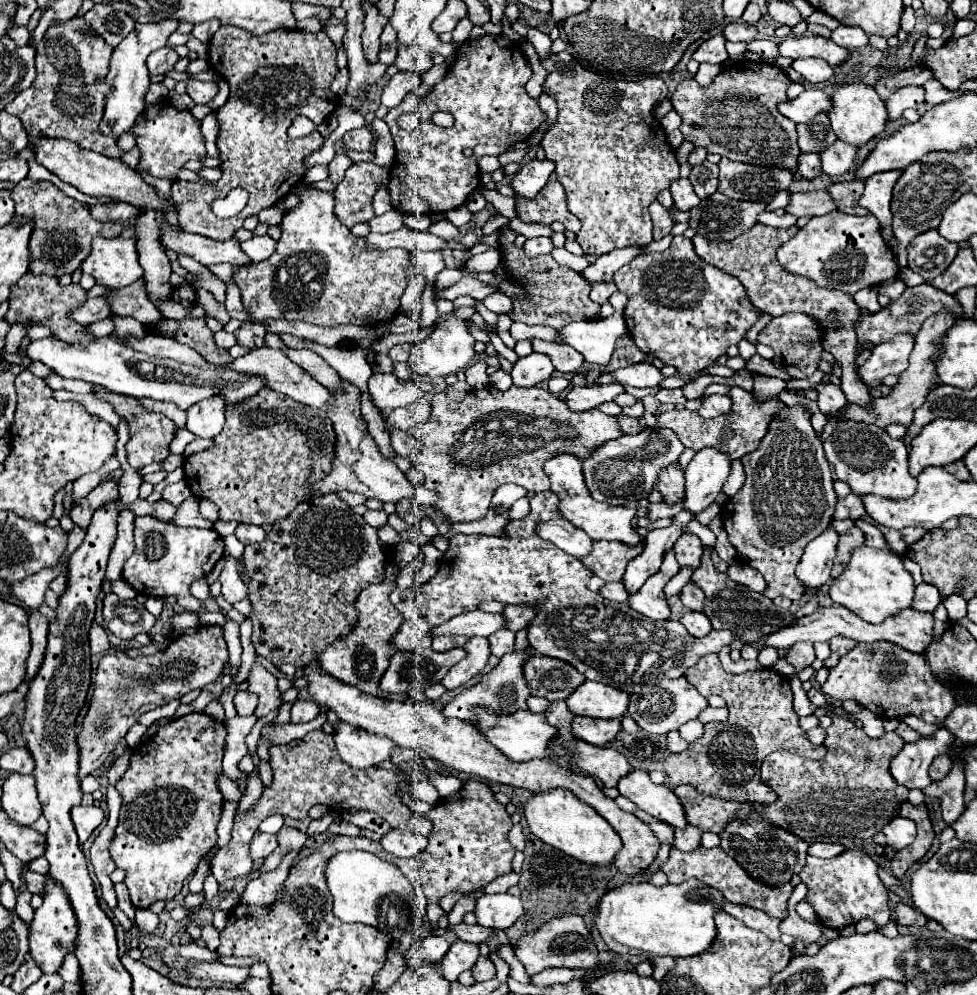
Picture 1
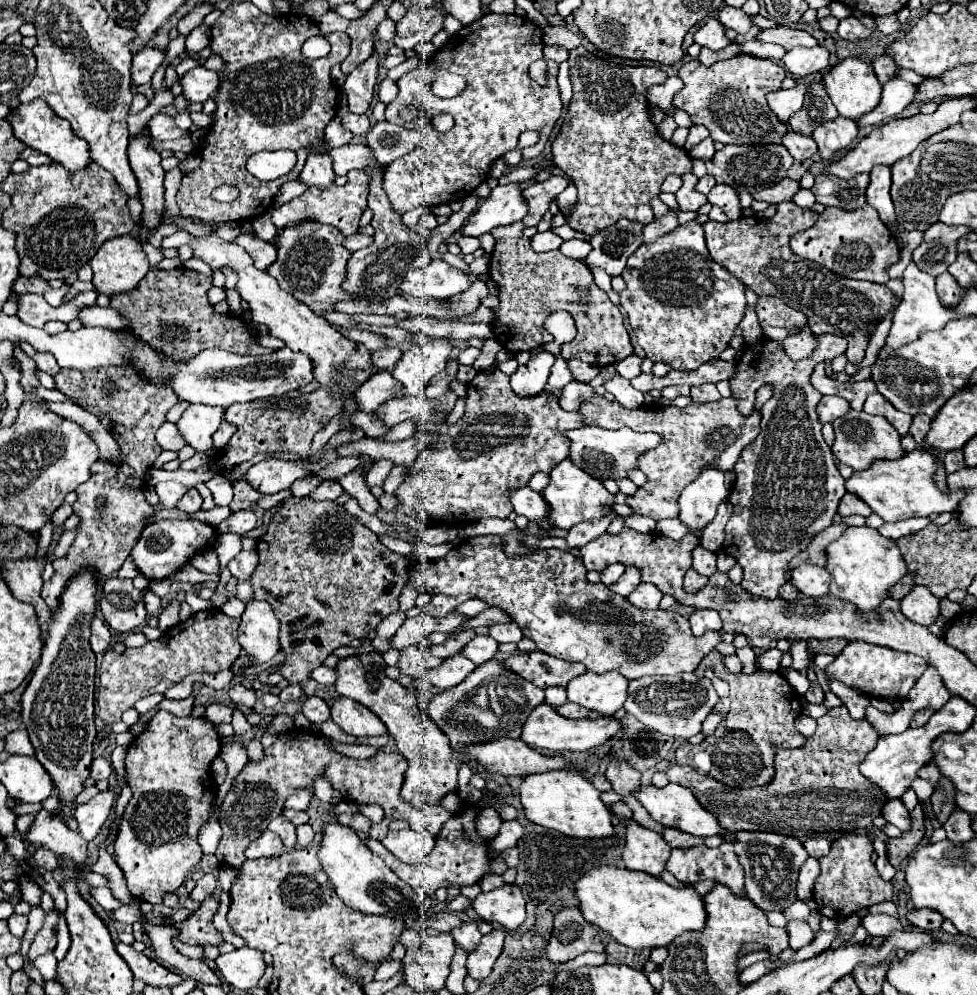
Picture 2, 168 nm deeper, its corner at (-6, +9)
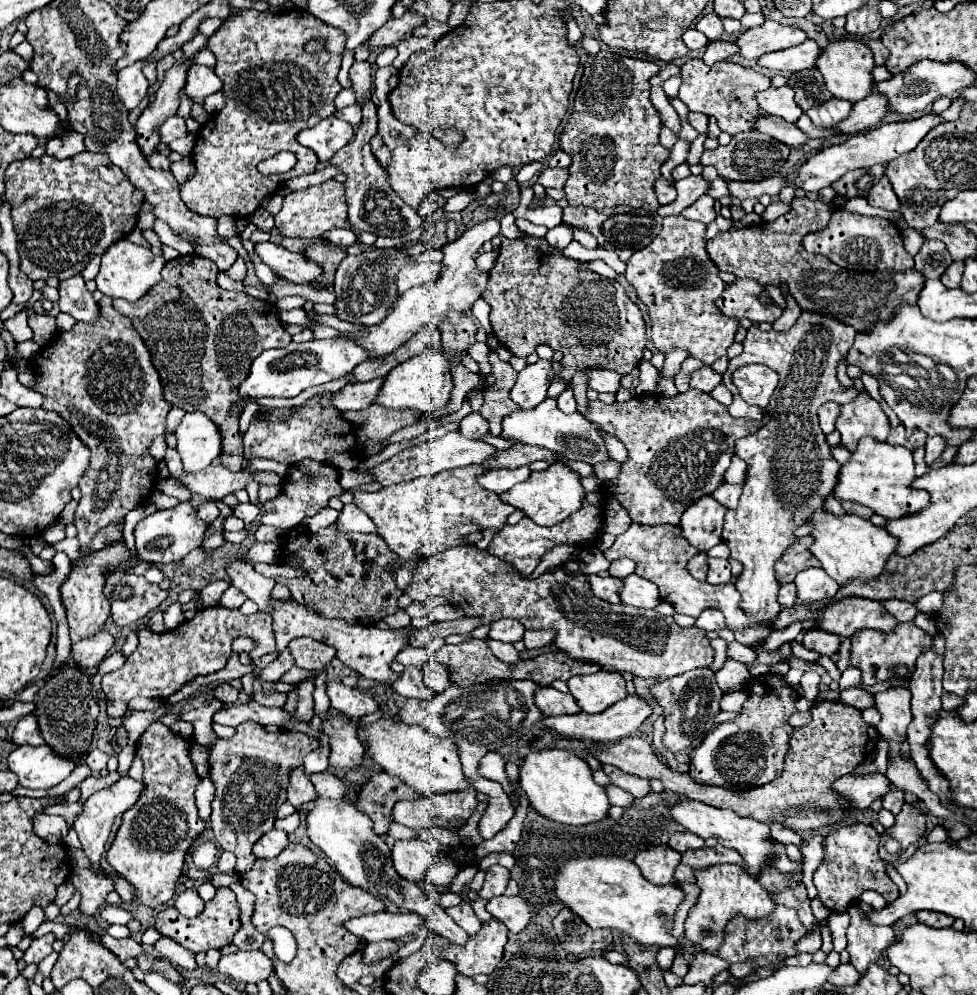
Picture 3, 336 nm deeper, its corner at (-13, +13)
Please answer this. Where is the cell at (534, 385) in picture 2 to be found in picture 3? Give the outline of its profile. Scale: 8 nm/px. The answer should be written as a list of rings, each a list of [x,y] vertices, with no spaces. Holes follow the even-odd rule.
[[[540,359],[534,365],[528,365],[524,371],[518,373],[516,385],[512,387],[512,401],[524,409],[532,409],[546,399],[546,391],[550,387],[548,373],[552,369],[552,361]]]

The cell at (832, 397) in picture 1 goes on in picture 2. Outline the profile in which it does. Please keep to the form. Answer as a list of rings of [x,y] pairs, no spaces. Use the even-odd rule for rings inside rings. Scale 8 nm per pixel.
[[[823,397],[817,405],[821,423],[833,423],[837,417],[845,415],[847,411],[849,411],[849,403],[843,397]]]

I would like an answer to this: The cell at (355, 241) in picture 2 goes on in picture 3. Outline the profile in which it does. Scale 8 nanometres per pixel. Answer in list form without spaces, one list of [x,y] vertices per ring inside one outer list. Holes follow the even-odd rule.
[[[332,229],[330,233],[324,233],[324,239],[328,239],[330,243],[334,243],[338,247],[348,247],[358,241],[358,237],[354,235],[352,229]]]

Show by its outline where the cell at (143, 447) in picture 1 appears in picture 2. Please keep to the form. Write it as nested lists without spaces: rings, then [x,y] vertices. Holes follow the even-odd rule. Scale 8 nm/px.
[[[61,369],[55,377],[55,389],[71,397],[77,405],[95,413],[97,417],[107,415],[111,419],[111,429],[119,445],[119,461],[97,461],[91,467],[91,477],[75,489],[77,501],[73,513],[81,519],[77,525],[77,535],[67,555],[53,561],[55,573],[43,583],[41,597],[55,611],[63,595],[65,583],[71,581],[79,571],[91,569],[97,579],[111,577],[123,565],[125,557],[131,553],[135,541],[143,531],[143,521],[155,513],[147,505],[143,491],[147,487],[145,473],[155,463],[161,447],[155,441],[155,431],[165,423],[165,413],[177,403],[171,389],[159,389],[159,385],[149,385],[143,377],[135,377],[131,369]]]

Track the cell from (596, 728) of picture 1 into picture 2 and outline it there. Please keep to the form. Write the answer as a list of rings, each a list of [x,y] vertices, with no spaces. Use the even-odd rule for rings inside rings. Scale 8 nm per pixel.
[[[569,701],[563,703],[563,705],[559,705],[559,707],[555,707],[555,709],[557,709],[559,715],[563,715],[567,719],[597,719],[597,717],[601,717],[599,713],[583,709],[581,705],[575,705],[575,703],[569,703]]]

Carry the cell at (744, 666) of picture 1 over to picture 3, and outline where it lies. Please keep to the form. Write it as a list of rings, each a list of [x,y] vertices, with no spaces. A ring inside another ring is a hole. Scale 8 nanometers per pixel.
[[[714,639],[712,641],[712,647],[714,647],[714,651],[716,651],[716,659],[714,659],[714,665],[710,667],[712,671],[716,671],[716,669],[720,669],[722,667],[722,663],[726,661],[726,651],[728,651],[728,643],[724,641],[724,639]]]

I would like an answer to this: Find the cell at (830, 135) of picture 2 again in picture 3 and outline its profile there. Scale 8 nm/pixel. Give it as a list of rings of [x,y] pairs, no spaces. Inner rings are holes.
[[[830,99],[828,103],[822,103],[814,109],[810,109],[806,115],[812,119],[812,123],[820,129],[832,129],[832,135],[842,135],[836,131],[836,125],[844,121],[852,111],[852,103],[842,101],[842,99]]]

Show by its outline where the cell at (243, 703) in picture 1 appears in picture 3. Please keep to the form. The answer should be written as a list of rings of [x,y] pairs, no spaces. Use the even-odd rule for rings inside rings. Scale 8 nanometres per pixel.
[[[220,683],[216,689],[214,689],[214,697],[222,699],[224,703],[236,703],[238,701],[238,695],[240,691],[228,683]]]

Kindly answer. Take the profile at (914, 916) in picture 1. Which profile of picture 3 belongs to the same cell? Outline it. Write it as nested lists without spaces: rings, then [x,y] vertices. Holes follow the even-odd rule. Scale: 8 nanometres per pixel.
[[[918,911],[916,919],[928,927],[950,927],[954,923],[954,917],[944,913],[934,913],[934,911]]]

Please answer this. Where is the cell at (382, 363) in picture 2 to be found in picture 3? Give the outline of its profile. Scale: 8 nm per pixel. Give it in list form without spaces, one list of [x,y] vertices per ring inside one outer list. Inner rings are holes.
[[[312,339],[306,343],[290,343],[282,349],[268,349],[258,355],[248,371],[248,377],[238,385],[238,395],[242,397],[296,397],[308,387],[322,385],[350,373],[358,363],[368,359],[368,351],[352,341],[334,341],[334,339]]]

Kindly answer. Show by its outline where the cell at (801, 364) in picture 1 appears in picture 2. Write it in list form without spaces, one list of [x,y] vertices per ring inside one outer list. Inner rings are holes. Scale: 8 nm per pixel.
[[[759,297],[755,305],[755,313],[761,327],[805,327],[807,319],[801,311],[783,305],[777,297]]]

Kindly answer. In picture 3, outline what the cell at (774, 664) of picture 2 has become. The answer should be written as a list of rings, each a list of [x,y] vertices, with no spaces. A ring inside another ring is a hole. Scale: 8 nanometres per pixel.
[[[732,641],[728,645],[728,657],[734,657],[734,659],[746,663],[746,665],[752,665],[758,659],[758,653],[752,647],[746,647],[746,645],[738,643],[738,641]]]

